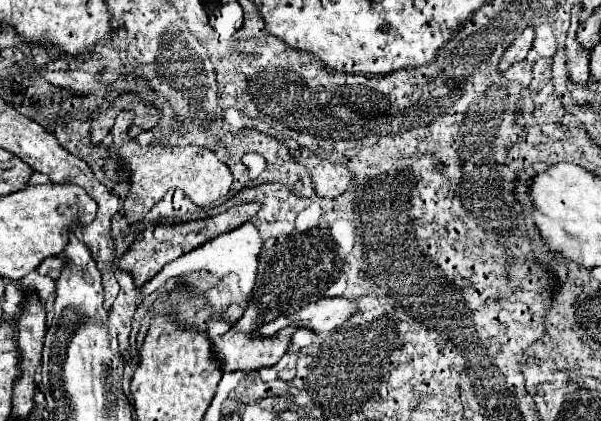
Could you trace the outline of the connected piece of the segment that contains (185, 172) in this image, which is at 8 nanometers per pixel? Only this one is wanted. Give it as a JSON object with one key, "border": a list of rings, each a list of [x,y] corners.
{"border":[[[120,112],[116,124],[112,126],[112,144],[108,148],[110,156],[104,162],[104,174],[118,182],[118,172],[124,170],[128,174],[130,190],[124,200],[124,218],[128,224],[136,224],[142,220],[150,208],[154,206],[154,198],[162,198],[168,190],[180,188],[196,206],[204,208],[226,196],[228,188],[234,182],[232,170],[216,158],[216,154],[208,148],[186,146],[186,148],[170,148],[170,146],[140,146],[136,140],[128,138],[126,130],[132,122],[132,112]]]}

